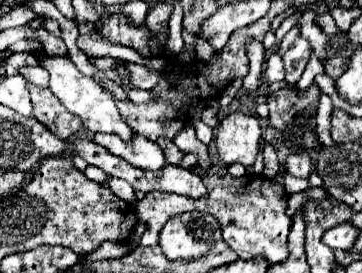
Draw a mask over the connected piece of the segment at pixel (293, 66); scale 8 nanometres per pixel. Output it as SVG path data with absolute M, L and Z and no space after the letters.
M298 37L284 51L282 59L284 59L284 69L286 69L286 83L294 85L300 79L306 63L308 63L308 55L310 55L310 45L308 45L308 41L304 37Z

